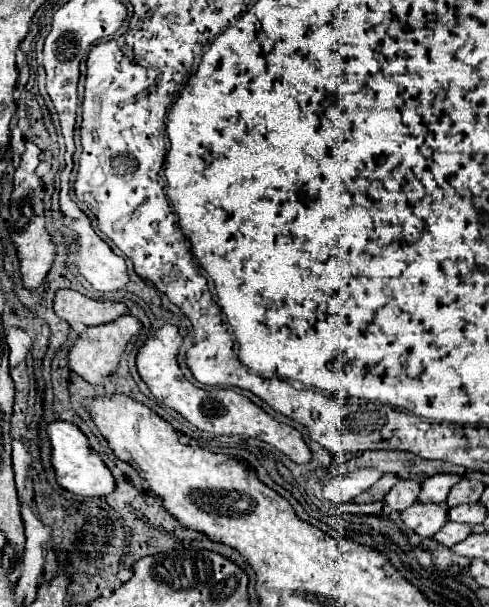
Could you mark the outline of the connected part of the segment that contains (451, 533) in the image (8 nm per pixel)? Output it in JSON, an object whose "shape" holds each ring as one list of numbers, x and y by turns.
{"shape":[[448,522,442,530,438,530,438,534,434,534,434,540,438,540,444,546,454,546,458,544,462,538,470,536,472,528,460,522]]}

